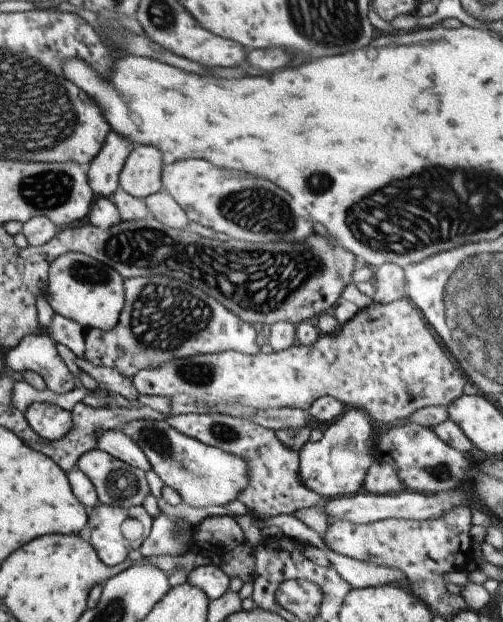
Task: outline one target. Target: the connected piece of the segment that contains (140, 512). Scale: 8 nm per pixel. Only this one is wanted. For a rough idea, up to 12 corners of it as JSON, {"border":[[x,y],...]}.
{"border":[[101,504],[87,541],[110,567],[141,548],[153,521],[143,505]]}

